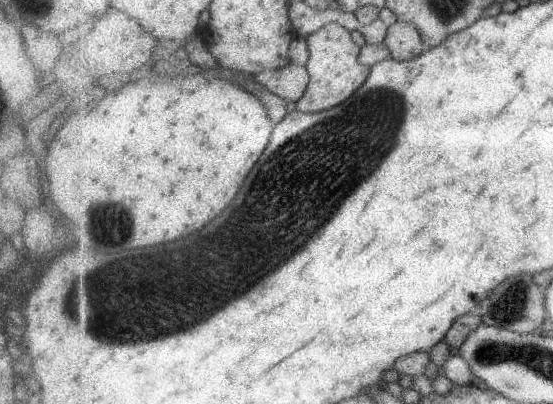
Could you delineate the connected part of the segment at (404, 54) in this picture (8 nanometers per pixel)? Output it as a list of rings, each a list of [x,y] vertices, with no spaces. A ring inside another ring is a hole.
[[[398,20],[389,27],[385,43],[392,49],[397,61],[409,61],[422,56],[429,49],[421,30],[414,23]]]

